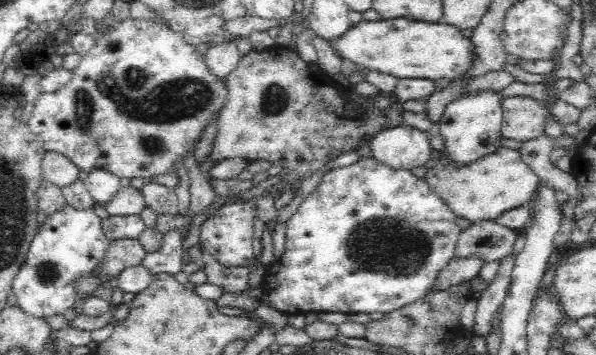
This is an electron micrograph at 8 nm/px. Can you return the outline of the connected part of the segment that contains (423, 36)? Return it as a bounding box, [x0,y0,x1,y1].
[329,17,472,81]

